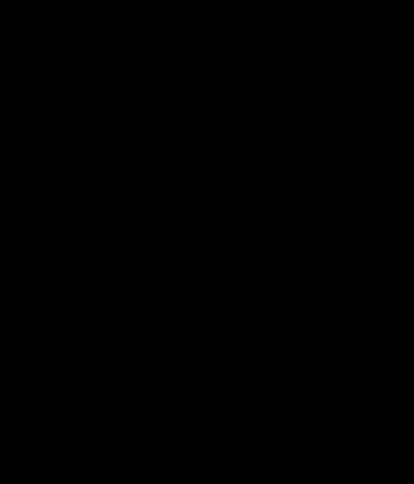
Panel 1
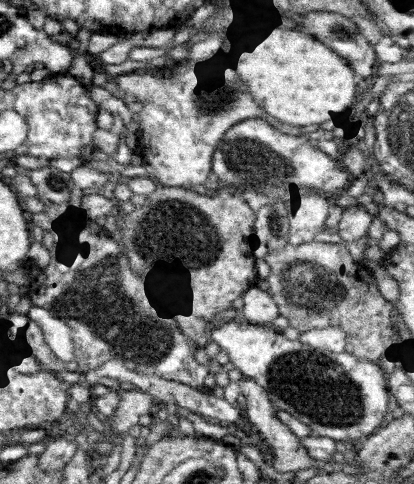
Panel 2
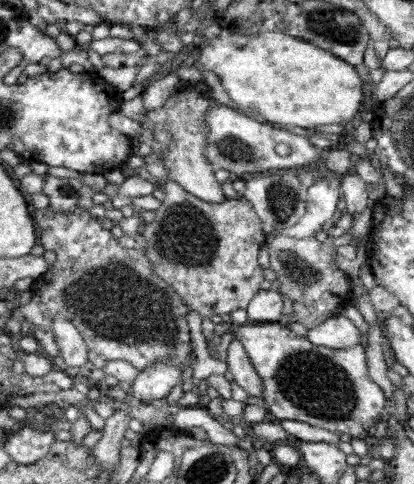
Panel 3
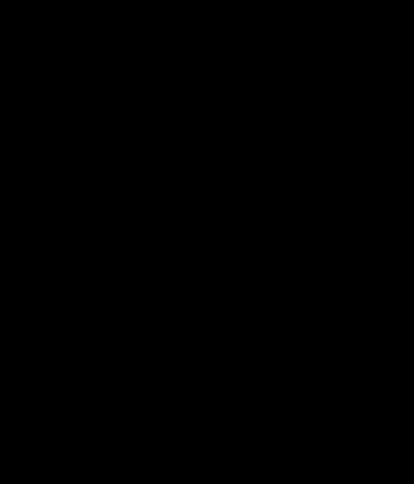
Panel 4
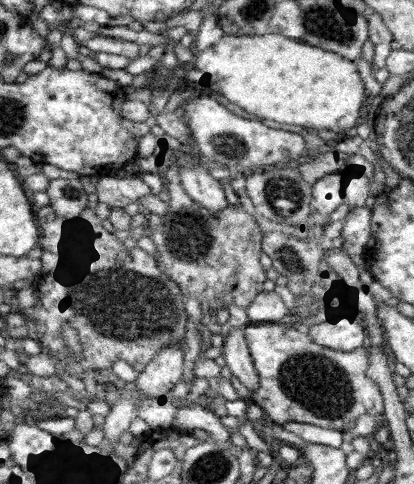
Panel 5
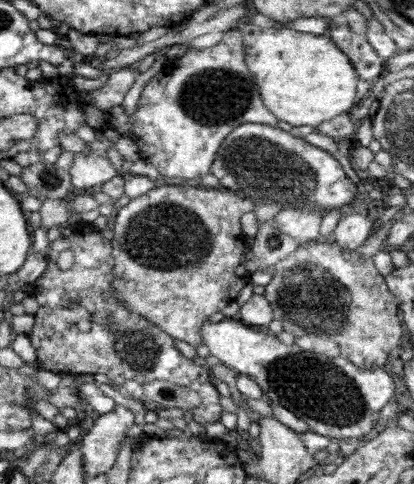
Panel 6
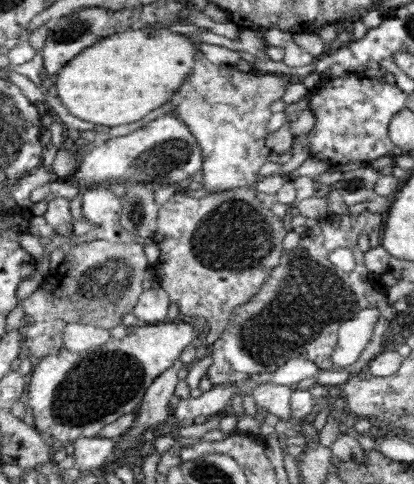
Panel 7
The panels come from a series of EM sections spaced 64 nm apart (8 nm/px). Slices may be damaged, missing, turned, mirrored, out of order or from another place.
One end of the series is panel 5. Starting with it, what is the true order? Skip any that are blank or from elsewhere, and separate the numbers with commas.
5, 3, 7, 2, 6

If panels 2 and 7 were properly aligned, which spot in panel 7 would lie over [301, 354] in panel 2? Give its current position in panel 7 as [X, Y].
[112, 354]

